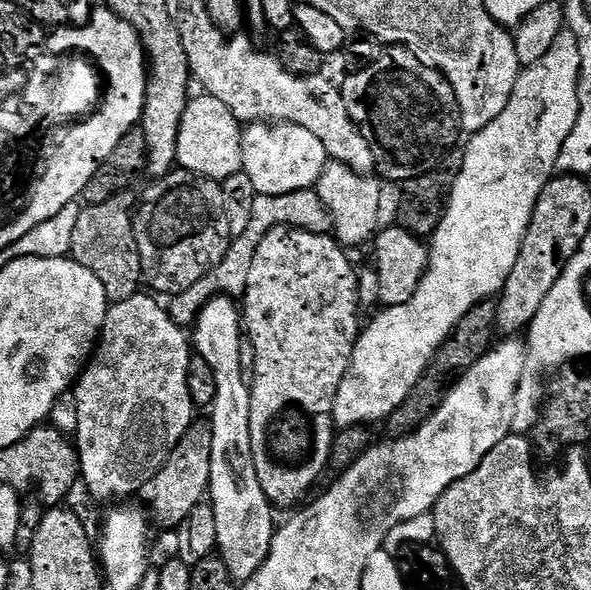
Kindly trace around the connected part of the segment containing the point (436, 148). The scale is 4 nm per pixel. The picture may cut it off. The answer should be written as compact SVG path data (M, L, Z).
M394 46L381 56L382 53L373 62L359 67L362 69L352 73L346 81L341 81L340 91L352 122L358 127L360 134L368 138L368 146L372 146L377 175L383 181L401 182L431 172L446 157L447 152L457 145L454 143L460 137L462 111L458 108L456 94L445 76L420 62L414 53L401 46Z

